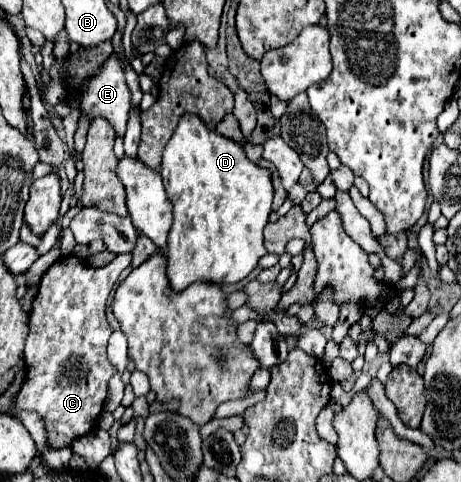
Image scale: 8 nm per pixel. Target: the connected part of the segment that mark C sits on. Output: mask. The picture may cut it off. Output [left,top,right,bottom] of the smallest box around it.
[16,253,132,449]

